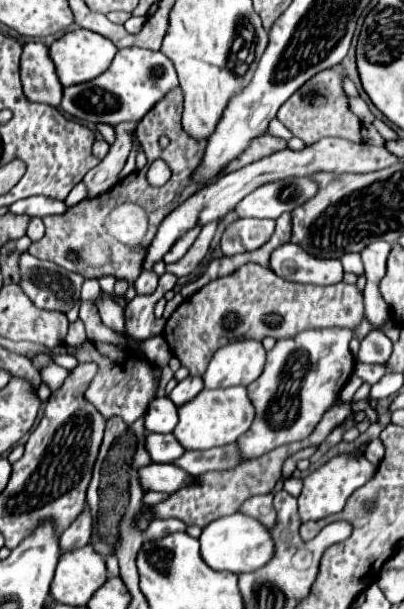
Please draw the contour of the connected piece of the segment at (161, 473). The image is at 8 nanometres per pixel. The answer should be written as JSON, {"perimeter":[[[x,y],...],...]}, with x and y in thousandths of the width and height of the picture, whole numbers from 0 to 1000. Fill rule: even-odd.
{"perimeter":[[[369,760],[364,767],[354,767],[354,773],[344,773],[344,793],[359,806],[394,806],[394,810],[428,813],[433,806],[473,793],[473,783],[458,780],[453,770],[428,767],[423,760],[418,764]]]}

